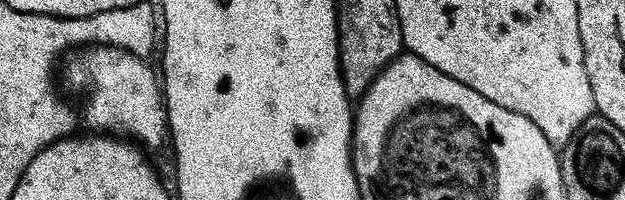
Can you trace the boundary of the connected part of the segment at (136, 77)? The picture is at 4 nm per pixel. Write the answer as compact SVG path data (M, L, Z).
M95 46L79 49L71 53L66 62L66 82L74 90L86 93L86 107L80 110L80 118L87 122L94 132L107 136L125 136L143 147L158 146L168 138L166 124L166 104L164 91L160 85L159 75L146 63L145 57L129 54L126 50L118 50L115 46Z

